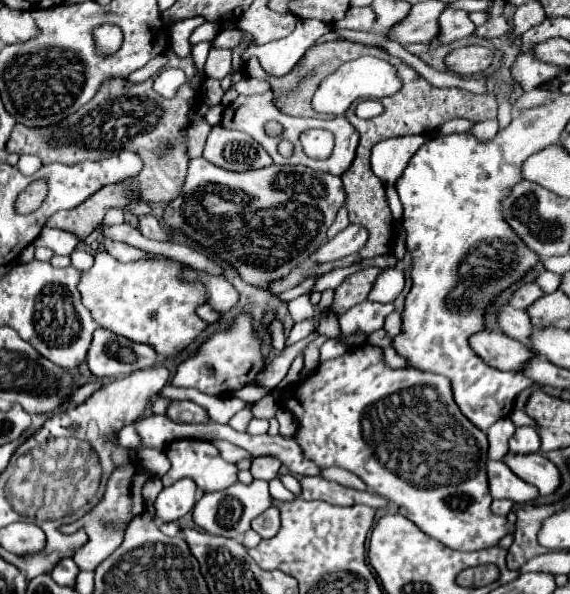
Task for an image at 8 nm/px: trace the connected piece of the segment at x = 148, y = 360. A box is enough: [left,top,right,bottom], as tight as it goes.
[87,329,159,379]

